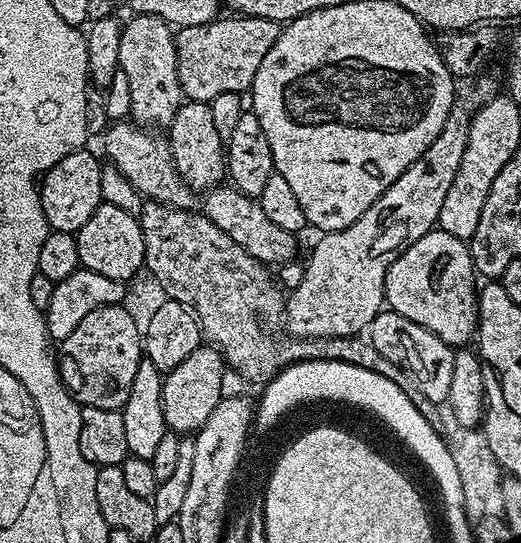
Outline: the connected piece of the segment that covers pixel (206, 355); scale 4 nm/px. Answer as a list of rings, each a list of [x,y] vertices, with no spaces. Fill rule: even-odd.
[[[200,345],[189,357],[179,362],[164,376],[161,385],[163,417],[166,428],[173,433],[195,433],[215,413],[215,405],[223,398],[227,364],[220,351],[212,345]]]

